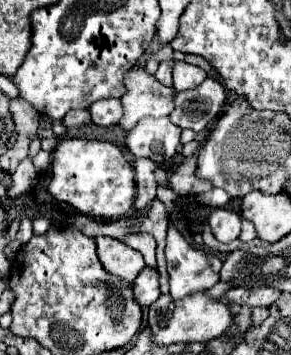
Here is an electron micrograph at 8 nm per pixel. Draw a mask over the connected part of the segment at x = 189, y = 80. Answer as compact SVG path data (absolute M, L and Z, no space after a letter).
M175 62L175 66L173 66L173 88L175 88L177 92L195 88L195 86L199 86L205 78L207 78L207 74L205 74L201 68L191 66L191 64L187 64L187 62Z

